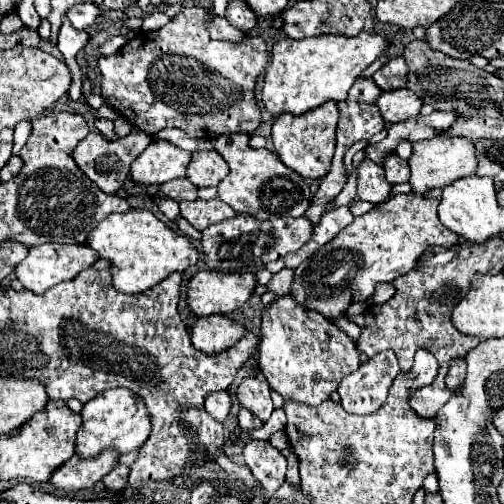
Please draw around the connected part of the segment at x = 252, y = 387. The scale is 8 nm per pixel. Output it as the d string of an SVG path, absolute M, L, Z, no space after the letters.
M245 379L245 383L237 391L237 399L243 407L247 407L255 417L267 421L273 413L273 401L269 393L269 383L259 379Z

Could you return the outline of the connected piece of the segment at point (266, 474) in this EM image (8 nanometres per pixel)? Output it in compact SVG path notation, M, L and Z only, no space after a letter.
M249 441L243 447L243 457L255 479L267 491L267 495L273 495L283 485L287 459L269 441Z

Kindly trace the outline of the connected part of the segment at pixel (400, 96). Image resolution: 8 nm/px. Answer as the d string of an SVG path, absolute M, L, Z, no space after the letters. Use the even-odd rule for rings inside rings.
M397 89L397 91L383 91L377 99L377 107L385 121L399 123L409 117L419 115L423 101L411 89Z

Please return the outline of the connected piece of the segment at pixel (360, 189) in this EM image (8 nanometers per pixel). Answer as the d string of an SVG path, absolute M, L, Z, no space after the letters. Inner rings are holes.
M371 161L359 165L357 175L357 195L369 203L383 203L391 195L391 185L385 181L385 171Z

